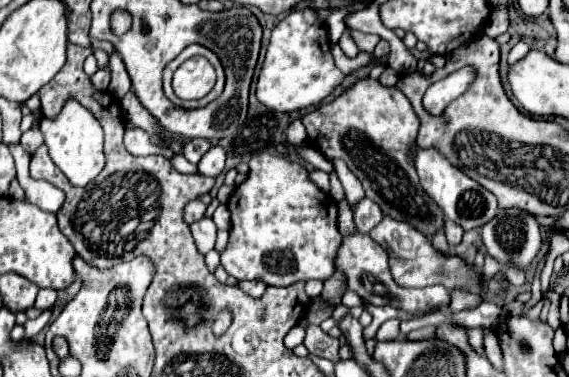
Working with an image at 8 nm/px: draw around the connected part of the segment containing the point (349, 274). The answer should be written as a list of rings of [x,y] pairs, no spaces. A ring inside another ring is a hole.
[[[351,233],[345,235],[337,257],[335,257],[335,271],[341,271],[345,275],[345,289],[347,291],[355,291],[361,299],[369,301],[371,305],[387,305],[391,303],[397,309],[405,309],[409,313],[415,311],[425,311],[429,307],[447,307],[449,305],[449,291],[443,285],[431,285],[431,287],[423,287],[423,289],[403,289],[399,287],[389,271],[389,255],[387,251],[375,241],[371,239],[371,235],[367,233]]]

